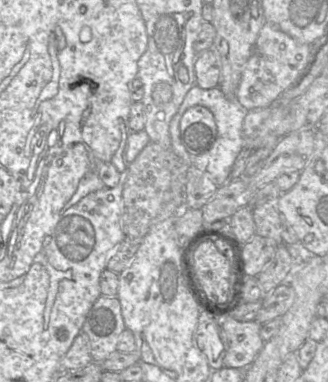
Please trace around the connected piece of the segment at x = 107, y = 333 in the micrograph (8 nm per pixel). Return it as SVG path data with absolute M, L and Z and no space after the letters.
M101 294L89 310L81 331L89 339L93 362L100 363L116 352L119 336L125 329L118 298Z

